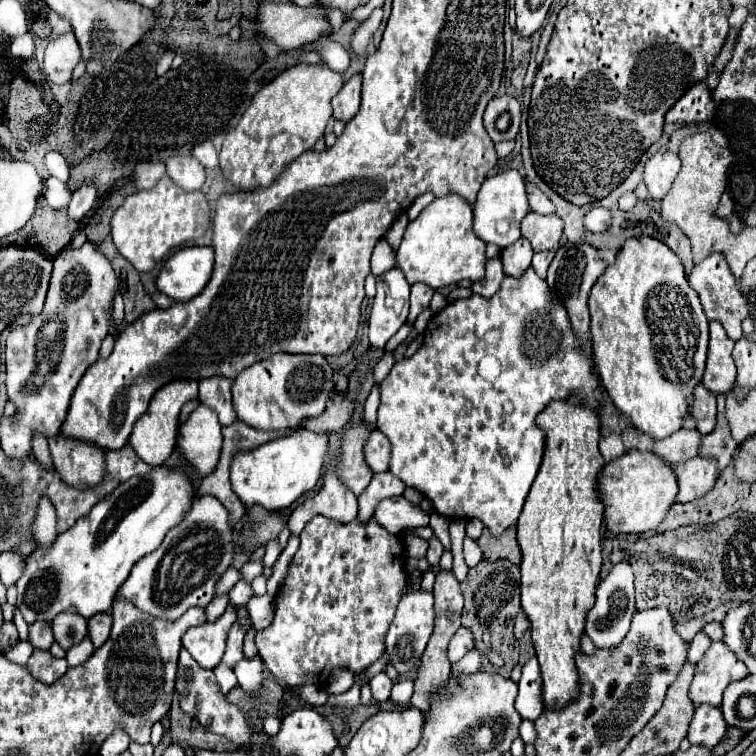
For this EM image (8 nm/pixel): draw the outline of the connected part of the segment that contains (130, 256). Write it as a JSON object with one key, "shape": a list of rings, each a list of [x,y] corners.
{"shape":[[[163,177],[149,191],[137,191],[125,199],[111,221],[111,237],[119,253],[139,271],[153,271],[171,249],[205,235],[211,225],[211,207],[201,191],[187,193],[171,177]]]}

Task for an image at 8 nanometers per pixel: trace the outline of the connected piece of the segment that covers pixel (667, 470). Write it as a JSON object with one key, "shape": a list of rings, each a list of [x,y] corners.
{"shape":[[[631,449],[619,459],[607,463],[603,475],[599,475],[599,485],[605,503],[605,527],[613,533],[643,533],[659,527],[667,517],[669,509],[675,505],[675,497],[679,493],[679,483],[673,465],[657,457],[653,451],[637,451],[637,449]]]}

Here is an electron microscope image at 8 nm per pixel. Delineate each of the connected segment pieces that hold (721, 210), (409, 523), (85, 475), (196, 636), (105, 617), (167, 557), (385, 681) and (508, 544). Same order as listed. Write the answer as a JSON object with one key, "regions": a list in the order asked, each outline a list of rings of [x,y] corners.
{"regions":[[[[728,191],[724,192],[720,199],[720,205],[715,211],[715,215],[718,217],[729,217],[733,214],[734,200],[732,199]]],[[[403,495],[381,501],[373,515],[391,533],[401,533],[405,529],[417,529],[427,525],[427,513],[407,501]]],[[[59,435],[49,439],[49,449],[57,473],[69,487],[93,489],[105,479],[103,473],[107,473],[107,463],[105,463],[105,453],[101,449],[95,449],[93,445],[79,445],[77,441],[59,441]]],[[[227,607],[227,611],[217,621],[213,623],[205,621],[203,625],[189,627],[187,633],[183,635],[183,647],[193,655],[193,659],[199,665],[213,669],[225,655],[227,633],[233,623],[235,623],[233,607]]],[[[97,613],[87,623],[89,623],[89,637],[91,637],[93,645],[95,647],[103,645],[107,641],[107,637],[111,635],[111,625],[113,625],[111,613]]],[[[197,495],[187,519],[171,529],[161,547],[143,557],[117,589],[115,601],[125,599],[155,619],[177,621],[189,607],[205,607],[215,593],[215,583],[231,565],[235,553],[233,527],[227,525],[227,509],[211,495]]],[[[381,671],[379,675],[375,675],[375,677],[369,681],[369,687],[371,687],[373,699],[375,699],[375,701],[379,701],[379,703],[385,703],[385,701],[389,701],[393,681],[387,677],[387,673],[385,673],[385,671]]],[[[515,527],[503,531],[499,537],[493,537],[491,531],[485,529],[483,535],[477,539],[477,545],[481,547],[485,559],[509,559],[521,563],[521,547],[517,543]]]]}

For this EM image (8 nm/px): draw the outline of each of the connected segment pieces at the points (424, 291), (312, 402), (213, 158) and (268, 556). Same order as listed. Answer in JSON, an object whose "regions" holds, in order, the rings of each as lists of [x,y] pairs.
{"regions":[[[[423,283],[411,285],[411,309],[409,309],[407,323],[415,323],[419,313],[429,307],[431,297],[433,297],[433,289],[429,285],[423,285]]],[[[277,353],[239,373],[233,383],[233,407],[237,419],[257,431],[291,431],[305,419],[319,417],[335,391],[333,367],[323,355]]],[[[203,141],[203,143],[195,145],[193,157],[199,159],[203,163],[203,167],[207,167],[207,169],[217,167],[217,151],[215,151],[215,147],[213,147],[211,141]]],[[[273,541],[267,549],[265,549],[265,555],[263,555],[263,567],[273,567],[273,563],[277,561],[277,557],[279,557],[279,553],[281,553],[283,549],[281,549],[281,545],[277,543],[277,541]]]]}

